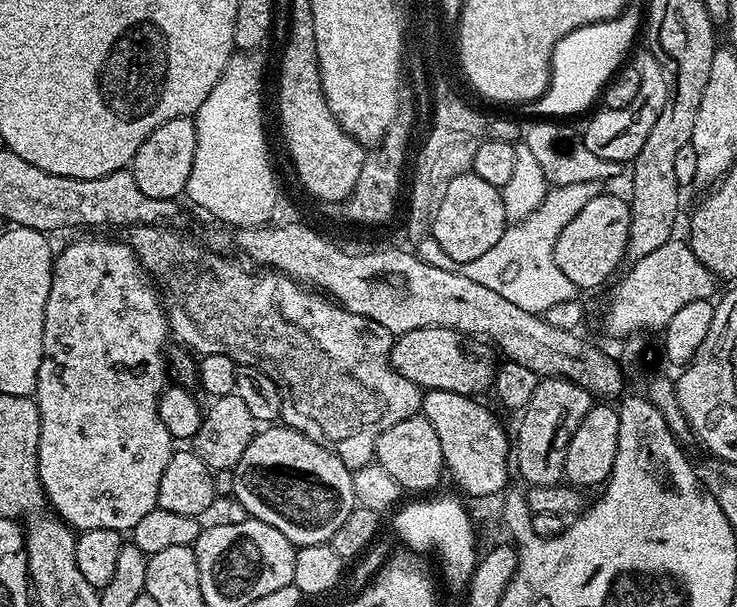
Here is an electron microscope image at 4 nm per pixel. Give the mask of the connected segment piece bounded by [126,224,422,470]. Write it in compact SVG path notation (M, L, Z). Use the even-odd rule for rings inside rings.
M137 224L127 233L126 243L134 249L136 252L136 257L140 260L140 263L144 265L145 269L150 273L151 279L155 281L157 285L162 289L162 304L168 313L168 327L170 329L171 335L176 336L184 344L189 344L193 348L191 351L193 353L199 354L200 356L209 356L210 354L226 354L237 366L241 364L249 364L254 366L258 370L262 370L267 374L270 379L275 382L280 391L280 420L282 421L283 427L293 428L298 430L302 434L306 434L306 438L310 438L314 442L318 442L318 446L326 446L331 450L334 455L339 458L349 470L355 470L363 466L363 464L373 463L374 457L376 455L376 439L379 438L382 433L386 430L390 430L390 426L394 426L398 422L402 422L406 418L417 415L422 408L422 390L414 382L410 382L410 378L402 378L402 374L398 374L398 370L394 370L391 366L392 359L392 341L394 339L394 333L390 330L386 330L386 326L382 326L378 322L374 322L370 318L362 318L358 314L354 314L350 310L346 310L341 304L337 304L335 300L329 298L327 295L321 294L319 291L313 290L311 287L305 286L295 280L291 280L289 276L285 276L283 272L277 272L275 270L256 270L256 273L247 272L240 264L235 264L232 260L227 260L224 256L219 256L216 252L211 252L208 248L203 248L196 240L191 240L188 236L183 236L176 228L168 228L172 226L165 226L164 224Z

